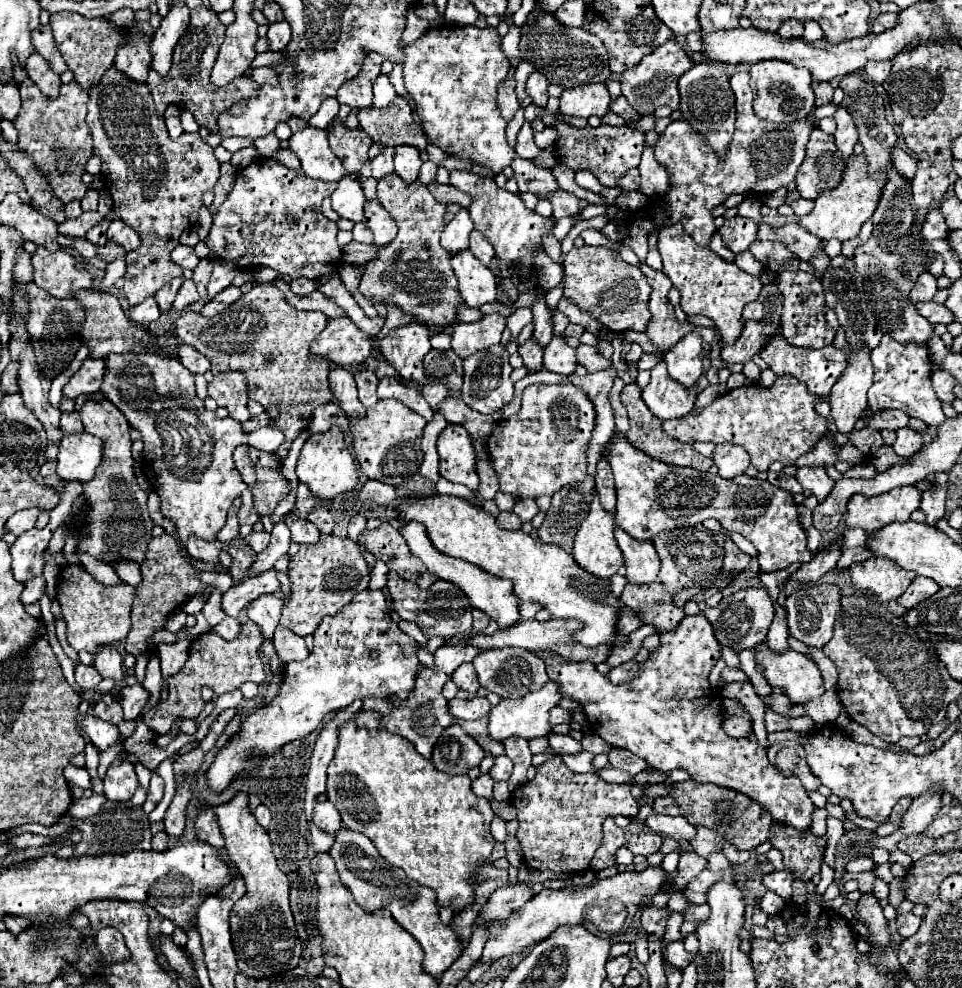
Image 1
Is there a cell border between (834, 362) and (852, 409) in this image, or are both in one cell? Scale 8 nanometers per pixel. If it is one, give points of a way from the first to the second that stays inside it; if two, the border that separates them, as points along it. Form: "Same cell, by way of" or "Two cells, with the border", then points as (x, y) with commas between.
Two cells, with the border (827, 398), (829, 397), (830, 391), (832, 390), (834, 383), (836, 383), (838, 377), (842, 375), (844, 369), (847, 367), (848, 351)

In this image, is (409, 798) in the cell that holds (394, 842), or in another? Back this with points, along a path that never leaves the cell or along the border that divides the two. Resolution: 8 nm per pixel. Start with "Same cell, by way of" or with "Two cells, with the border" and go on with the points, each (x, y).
Same cell, by way of (398, 840)

